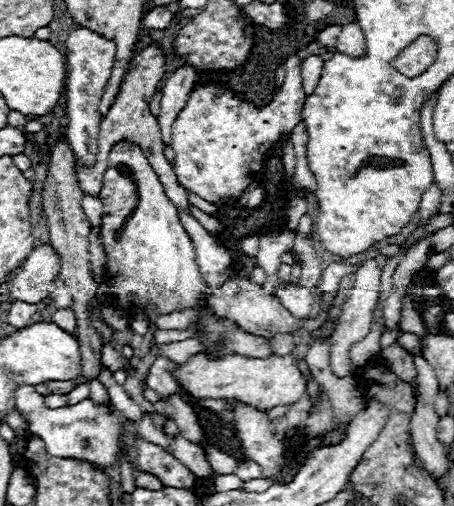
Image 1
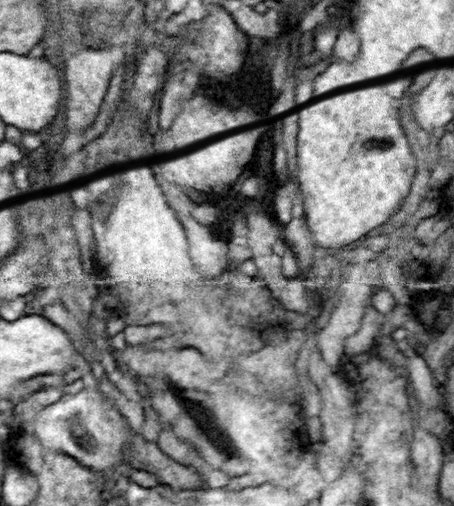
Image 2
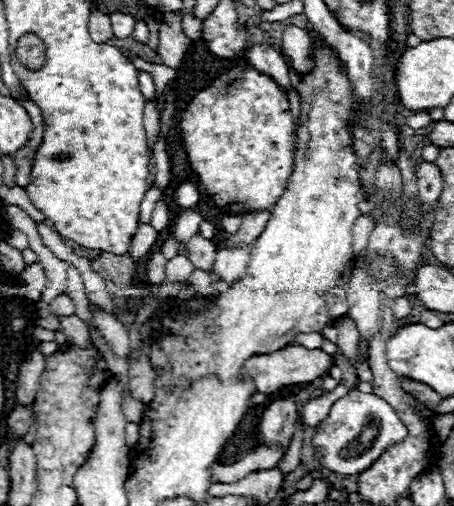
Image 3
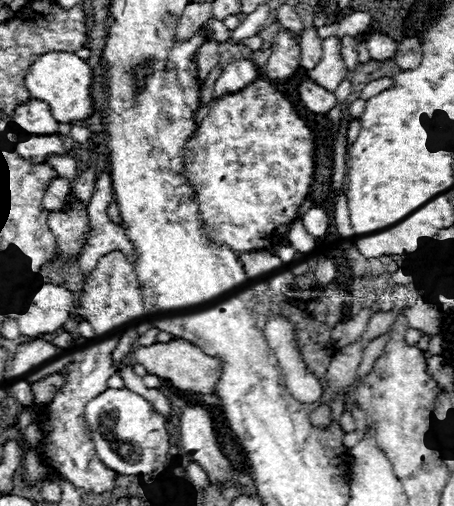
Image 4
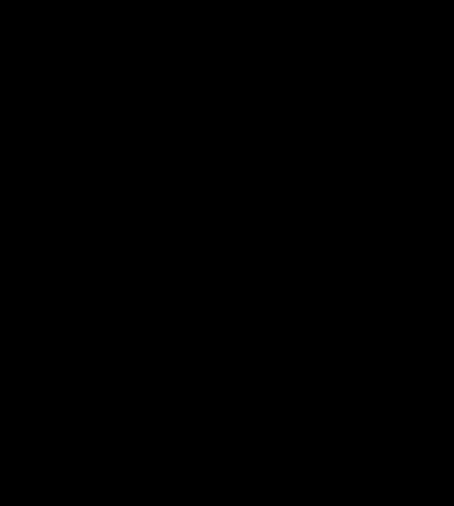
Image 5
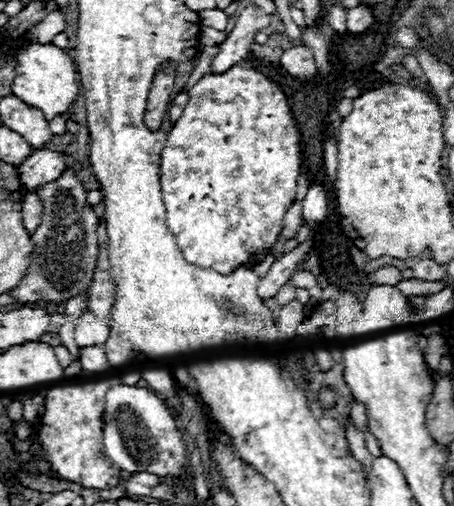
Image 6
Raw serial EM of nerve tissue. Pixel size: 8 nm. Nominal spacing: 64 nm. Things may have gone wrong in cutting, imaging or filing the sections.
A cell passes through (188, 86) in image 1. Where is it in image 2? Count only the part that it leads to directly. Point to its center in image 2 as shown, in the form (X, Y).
(184, 85)

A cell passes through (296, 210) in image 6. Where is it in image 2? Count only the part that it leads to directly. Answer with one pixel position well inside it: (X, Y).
(262, 232)

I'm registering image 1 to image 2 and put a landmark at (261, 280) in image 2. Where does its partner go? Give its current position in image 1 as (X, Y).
(269, 288)

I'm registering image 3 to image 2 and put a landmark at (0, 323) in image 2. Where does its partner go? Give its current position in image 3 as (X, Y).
(445, 330)

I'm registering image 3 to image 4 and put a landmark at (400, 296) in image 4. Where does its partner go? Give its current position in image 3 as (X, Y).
(82, 286)

